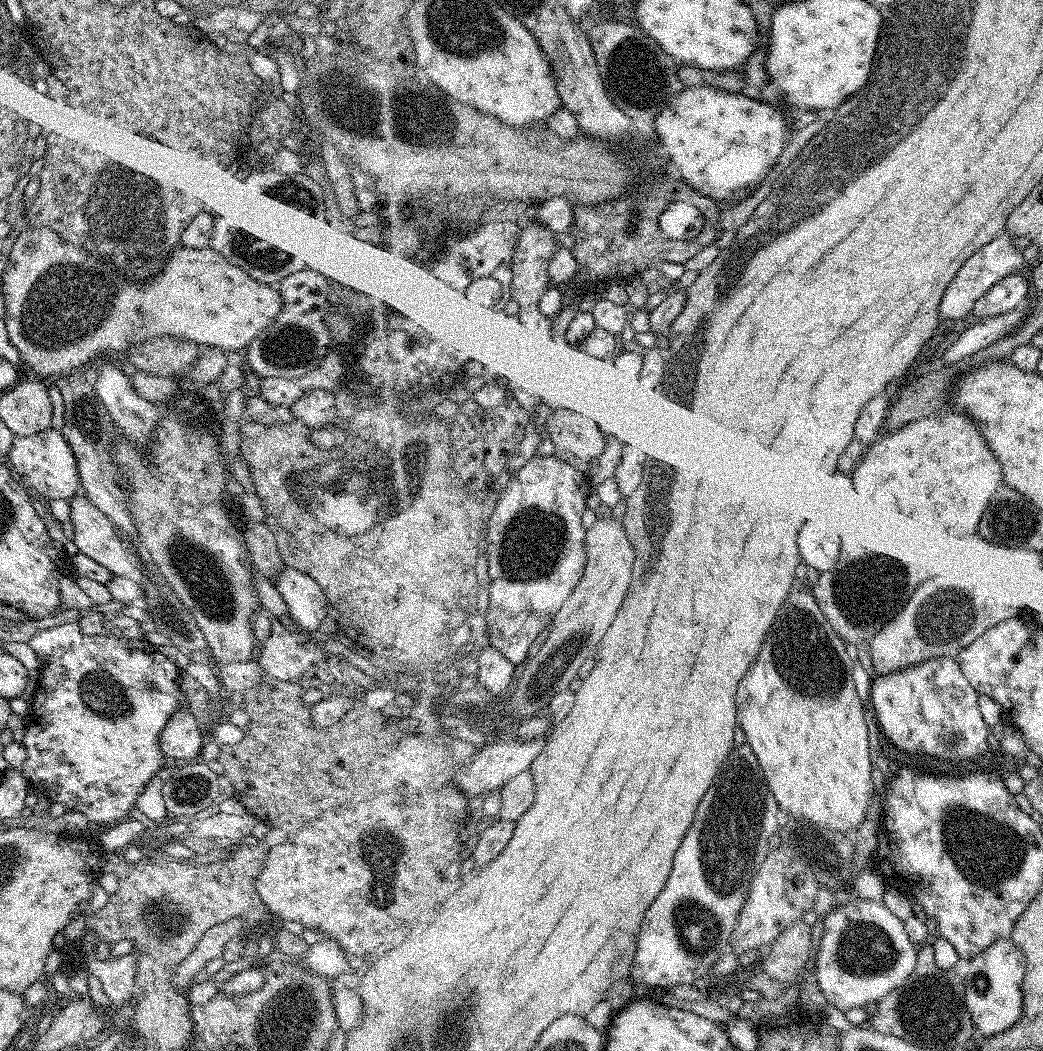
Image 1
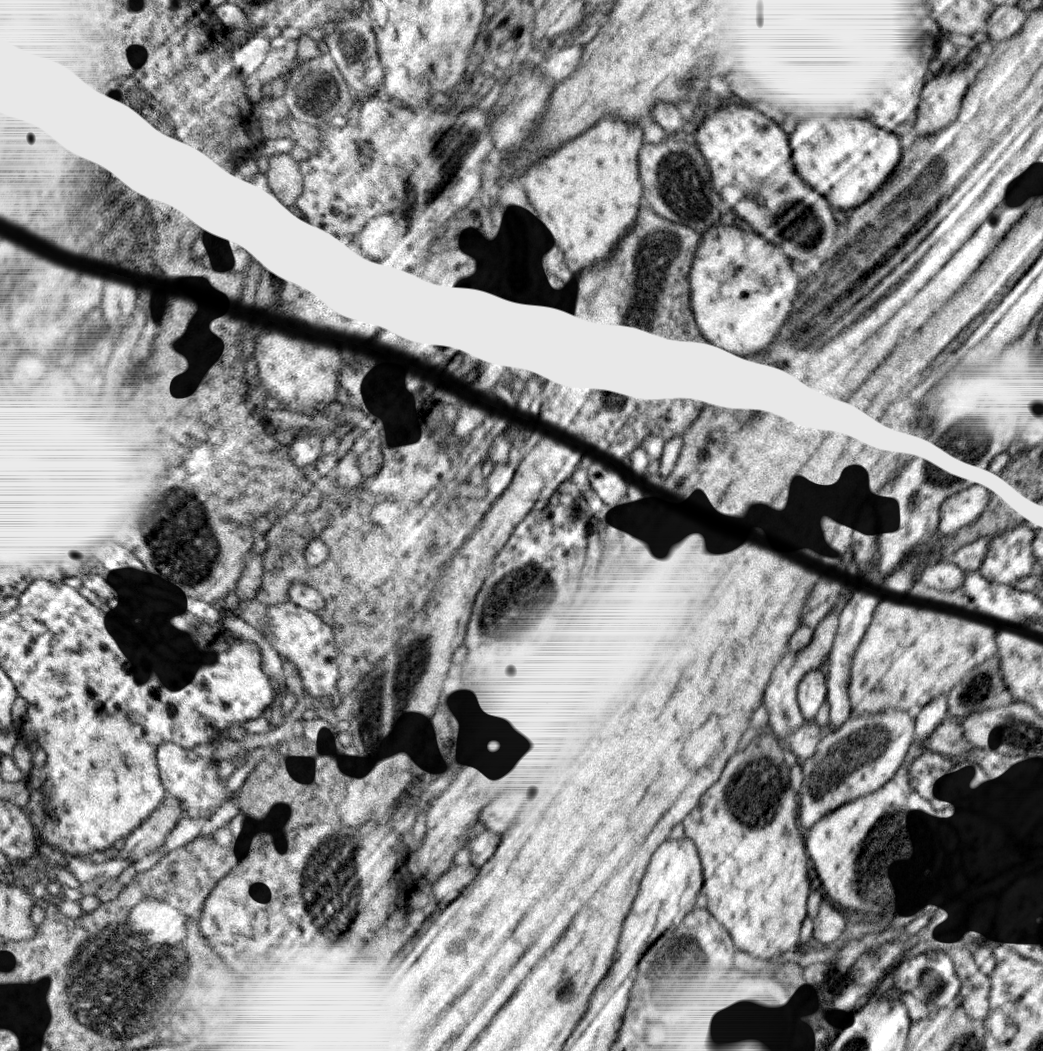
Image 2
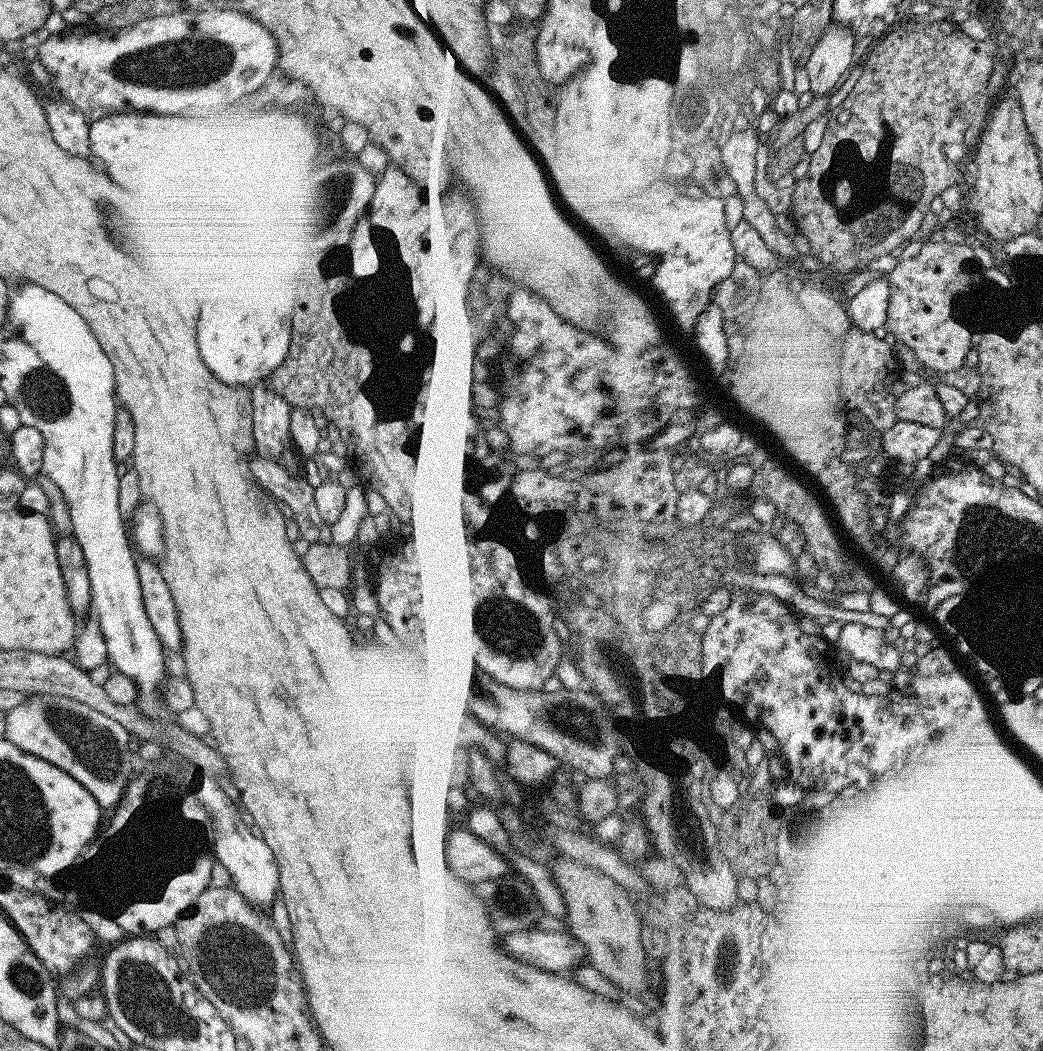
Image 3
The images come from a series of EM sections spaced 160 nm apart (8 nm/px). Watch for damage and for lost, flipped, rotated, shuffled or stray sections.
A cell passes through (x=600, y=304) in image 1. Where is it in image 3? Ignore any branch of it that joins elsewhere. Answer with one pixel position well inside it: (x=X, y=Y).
(x=328, y=501)

